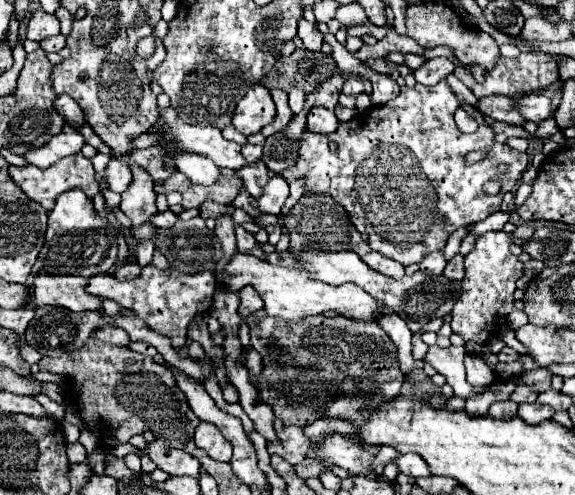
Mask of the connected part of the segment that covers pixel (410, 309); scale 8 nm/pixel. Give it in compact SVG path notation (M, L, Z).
M303 249L301 255L297 257L291 251L273 251L267 255L267 261L273 265L283 265L289 269L299 269L299 271L307 271L313 279L317 281L325 281L329 285L343 285L343 283L355 283L359 287L363 287L365 291L369 291L369 295L373 295L379 303L385 303L393 313L397 313L409 327L411 331L421 329L427 321L431 321L433 317L443 317L447 313L451 313L453 303L457 301L461 283L449 281L445 275L439 277L429 277L429 275L405 275L403 279L395 281L391 277L381 275L379 271L373 271L369 265L365 265L361 261L361 257L353 251L339 251L339 253L323 253L323 251L315 251L315 249Z

